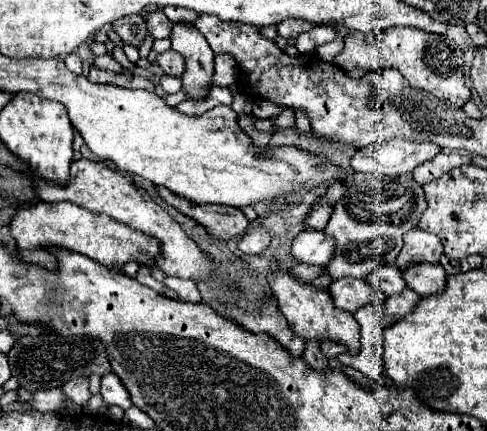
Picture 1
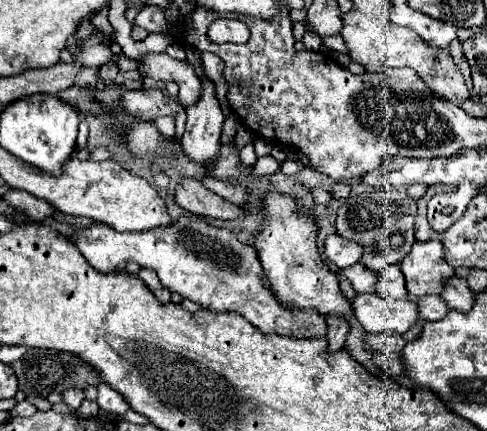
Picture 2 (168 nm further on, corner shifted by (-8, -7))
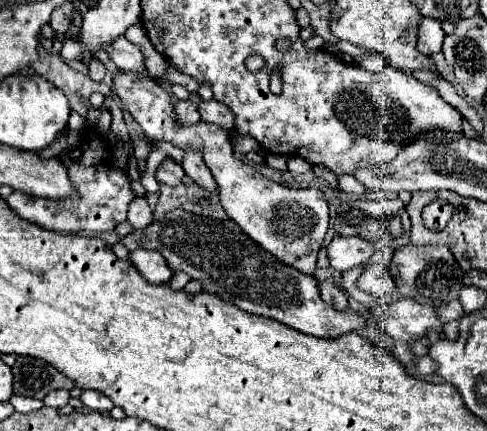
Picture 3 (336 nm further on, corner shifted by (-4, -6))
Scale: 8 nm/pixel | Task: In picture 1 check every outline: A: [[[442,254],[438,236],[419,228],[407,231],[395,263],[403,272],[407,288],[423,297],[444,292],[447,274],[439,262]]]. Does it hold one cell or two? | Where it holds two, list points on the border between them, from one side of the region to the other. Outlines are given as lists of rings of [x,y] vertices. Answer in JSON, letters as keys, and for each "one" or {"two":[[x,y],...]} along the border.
{"A":{"two":[[439,262],[418,262],[410,265],[404,272]]}}

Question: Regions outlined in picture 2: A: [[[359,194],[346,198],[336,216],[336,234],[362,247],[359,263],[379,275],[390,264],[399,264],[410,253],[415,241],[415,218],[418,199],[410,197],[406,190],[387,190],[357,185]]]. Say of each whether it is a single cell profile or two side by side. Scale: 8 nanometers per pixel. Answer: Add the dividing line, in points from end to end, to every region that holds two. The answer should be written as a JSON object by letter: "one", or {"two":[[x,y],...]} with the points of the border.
{"A":"one"}

